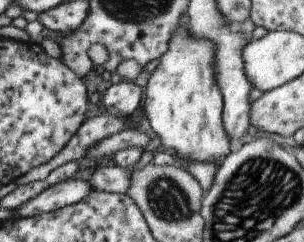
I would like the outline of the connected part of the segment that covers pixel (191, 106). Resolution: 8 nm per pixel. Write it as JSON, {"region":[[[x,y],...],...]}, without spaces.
{"region":[[[181,22],[177,32],[173,34],[169,42],[169,50],[161,56],[160,64],[154,70],[148,81],[147,98],[143,106],[144,115],[155,134],[158,134],[163,146],[173,156],[177,156],[183,162],[217,162],[234,149],[233,142],[229,142],[229,134],[223,126],[223,94],[215,82],[215,44],[211,40],[193,38],[187,32],[187,22]]]}

